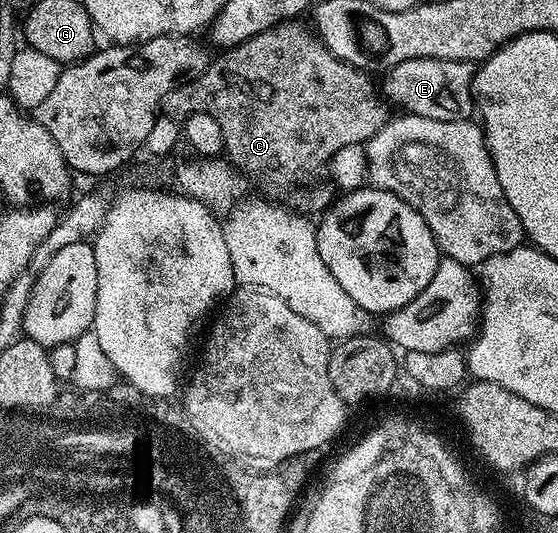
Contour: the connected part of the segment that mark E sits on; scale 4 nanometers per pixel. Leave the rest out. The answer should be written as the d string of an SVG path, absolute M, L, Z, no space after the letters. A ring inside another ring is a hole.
M418 57L390 67L383 86L381 82L381 92L390 105L395 104L408 114L431 120L468 119L473 112L471 86L474 71L474 65L469 62Z

